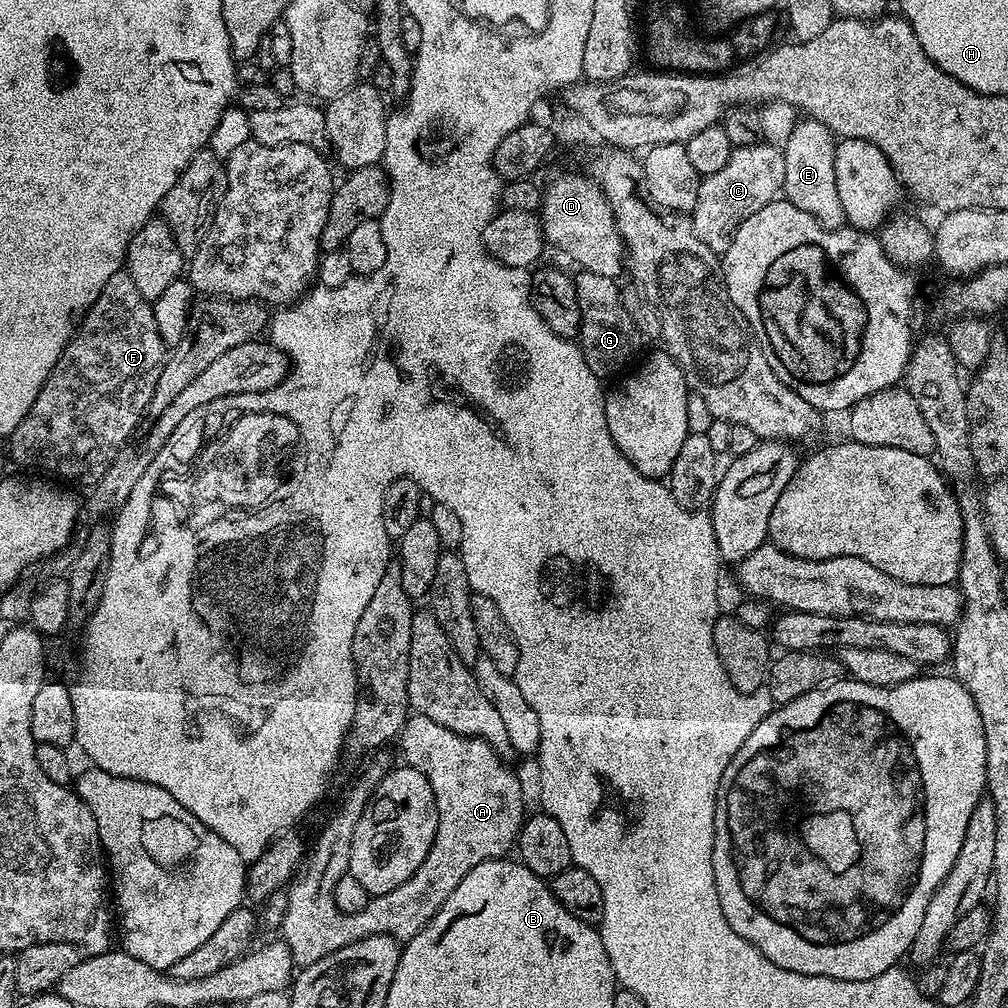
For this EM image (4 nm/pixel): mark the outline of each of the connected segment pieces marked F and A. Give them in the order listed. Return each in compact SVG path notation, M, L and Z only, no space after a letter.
M127 270L110 274L110 282L102 286L102 294L98 294L84 315L84 321L62 350L54 370L50 370L42 390L38 390L34 406L30 406L26 418L18 422L11 434L12 456L24 467L21 469L57 476L52 478L69 485L95 486L99 483L114 462L116 453L133 439L132 431L139 426L140 415L148 412L148 403L154 394L165 355L166 346L158 334L158 324L154 322L154 310L149 300L138 292Z
M485 743L476 752L464 752L466 762L458 764L454 774L436 774L435 806L438 830L422 866L406 882L402 882L400 899L401 941L418 934L434 918L434 914L454 894L454 886L487 860L503 859L515 845L520 825L526 816L522 786L508 770L507 764Z

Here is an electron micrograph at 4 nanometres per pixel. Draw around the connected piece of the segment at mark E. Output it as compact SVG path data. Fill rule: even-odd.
M811 118L797 119L794 134L790 134L782 147L786 162L783 199L788 200L798 210L806 210L823 228L840 230L845 227L846 217L842 202L838 198L838 182L834 174L834 154L838 140L822 122Z

